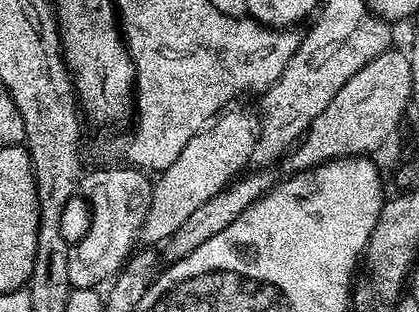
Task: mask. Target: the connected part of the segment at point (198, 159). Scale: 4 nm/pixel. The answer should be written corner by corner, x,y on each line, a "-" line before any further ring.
239,106
225,109
211,124
193,136
180,158
172,166
159,173
151,187
148,214
142,223
139,239
150,246
163,243
192,216
197,208
221,192
240,172
246,162
251,161
257,144
259,117

